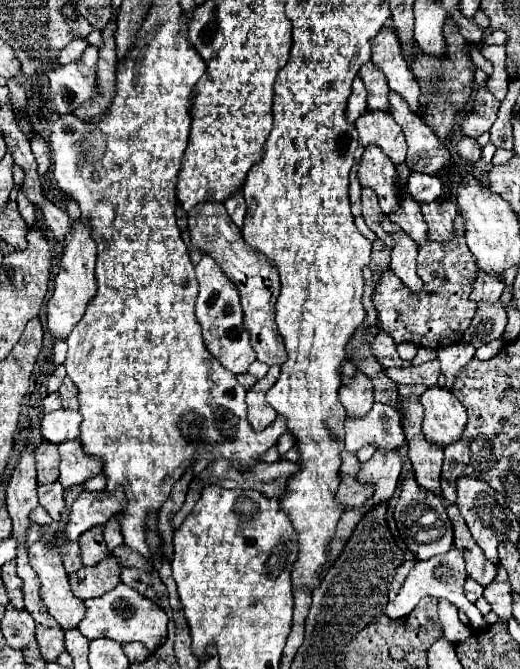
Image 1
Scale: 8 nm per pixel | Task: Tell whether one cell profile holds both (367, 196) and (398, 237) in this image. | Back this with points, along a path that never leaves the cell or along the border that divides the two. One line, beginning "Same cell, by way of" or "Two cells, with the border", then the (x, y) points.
Two cells, with the border (384, 215), (380, 220), (380, 224), (393, 238), (394, 245), (392, 248)

